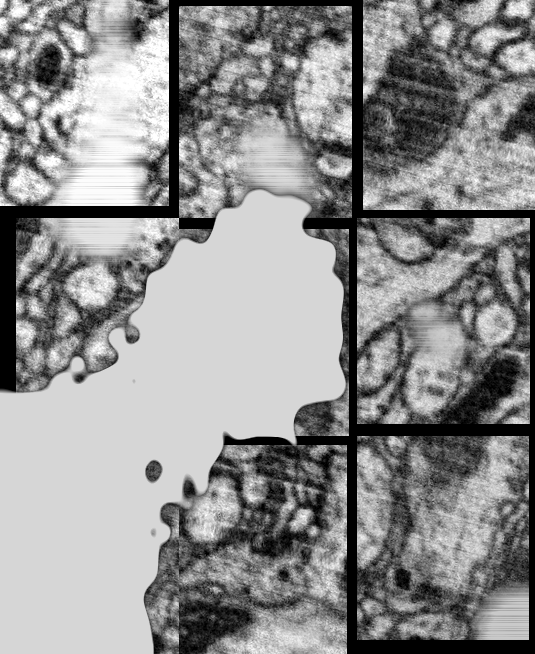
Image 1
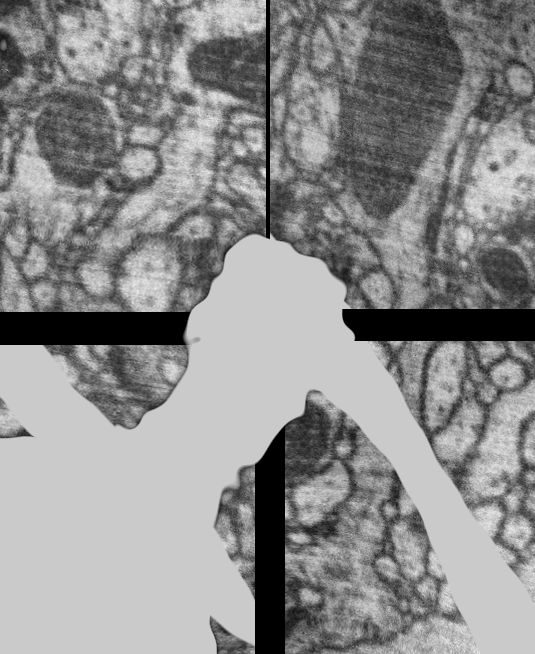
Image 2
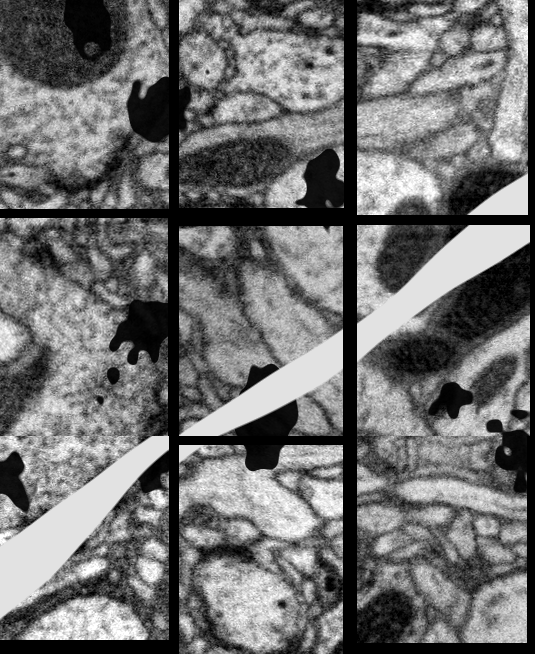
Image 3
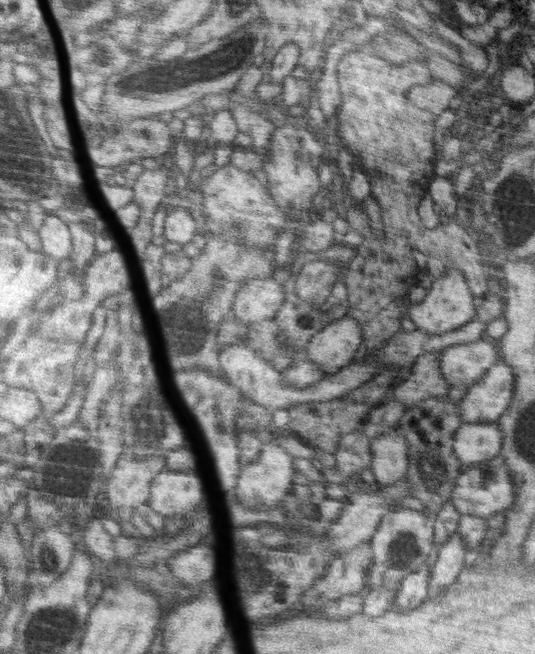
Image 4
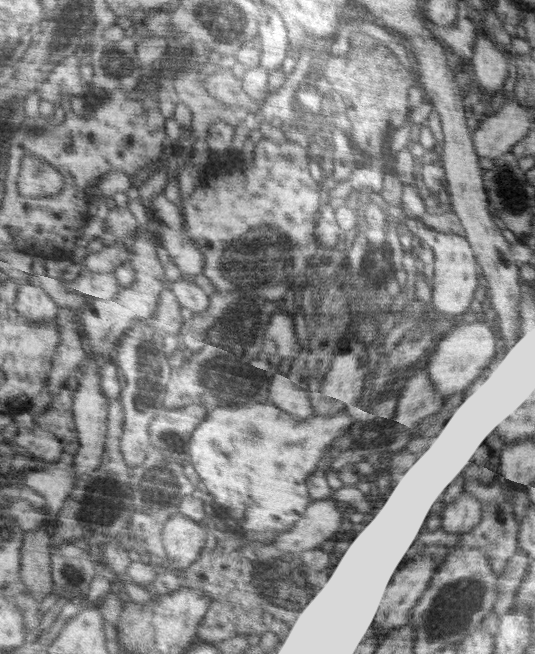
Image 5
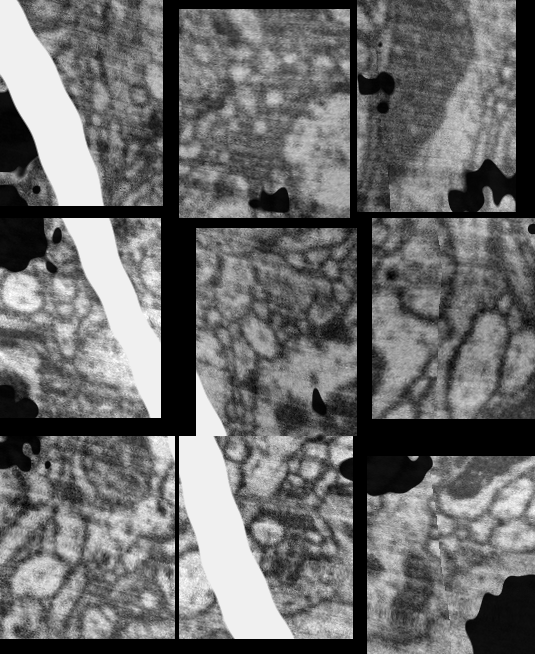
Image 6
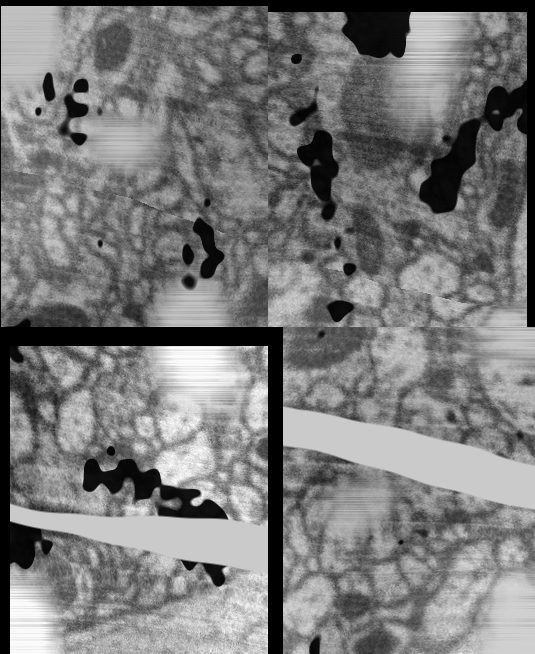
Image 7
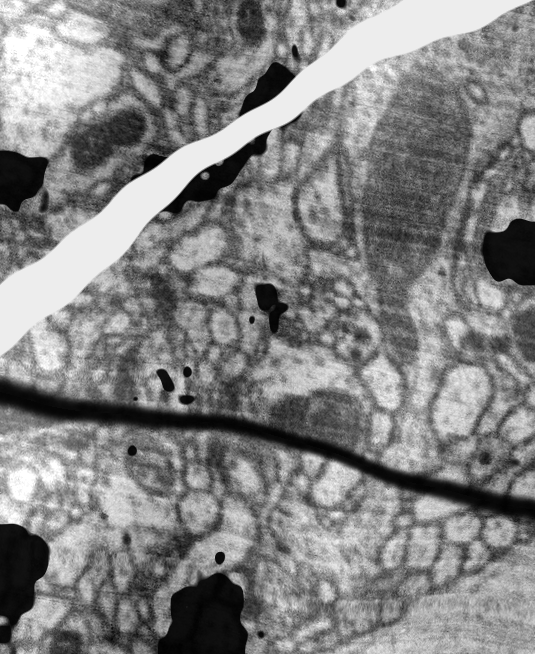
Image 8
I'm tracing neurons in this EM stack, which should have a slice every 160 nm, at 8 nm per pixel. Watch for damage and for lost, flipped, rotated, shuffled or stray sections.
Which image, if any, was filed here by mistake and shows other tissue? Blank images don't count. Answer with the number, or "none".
3

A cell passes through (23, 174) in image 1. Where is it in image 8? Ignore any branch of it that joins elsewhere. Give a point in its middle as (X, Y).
(199, 511)

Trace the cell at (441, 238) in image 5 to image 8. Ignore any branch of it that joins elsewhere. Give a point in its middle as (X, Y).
(467, 390)

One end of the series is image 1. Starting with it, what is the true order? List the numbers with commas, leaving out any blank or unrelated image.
1, 6, 2, 8, 7, 4, 5

